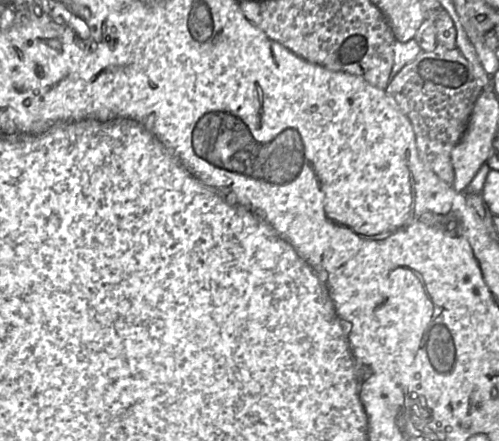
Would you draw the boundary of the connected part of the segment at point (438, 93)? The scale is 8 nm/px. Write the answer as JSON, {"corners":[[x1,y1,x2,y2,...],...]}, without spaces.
{"corners":[[437,45,432,51,422,50,413,61,406,64,388,83,385,91,396,101,410,120,420,160,441,180,452,186,455,176,451,152,463,136,474,105,483,91,483,87,474,76,472,65,457,47,447,49]]}

